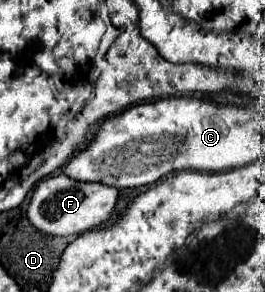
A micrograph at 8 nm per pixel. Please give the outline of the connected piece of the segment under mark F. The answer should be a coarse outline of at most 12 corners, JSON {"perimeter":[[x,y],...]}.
{"perimeter":[[47,177],[27,219],[47,235],[79,235],[111,217],[119,191]]}

